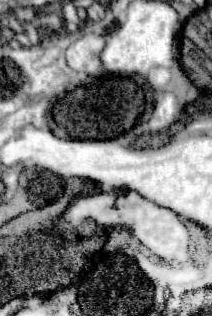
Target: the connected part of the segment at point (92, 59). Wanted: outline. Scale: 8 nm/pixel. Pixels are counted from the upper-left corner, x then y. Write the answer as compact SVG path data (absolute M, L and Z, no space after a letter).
M85 34L81 38L77 38L65 52L67 64L77 70L77 72L85 72L85 74L97 74L101 64L99 64L99 52L103 50L105 40L103 36L97 34Z

